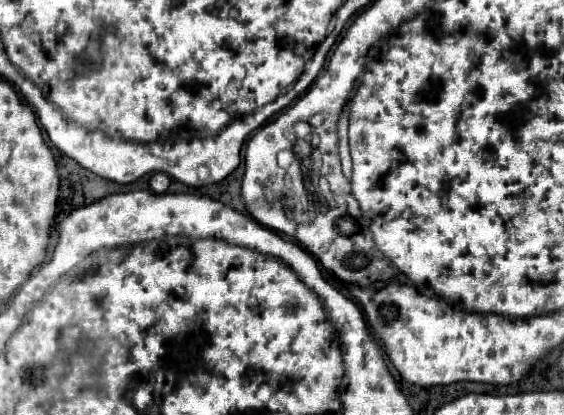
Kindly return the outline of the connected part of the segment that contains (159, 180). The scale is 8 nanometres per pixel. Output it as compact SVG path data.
M156 172L152 178L150 178L150 188L156 192L156 194L164 194L170 186L170 176L164 174L164 172Z

